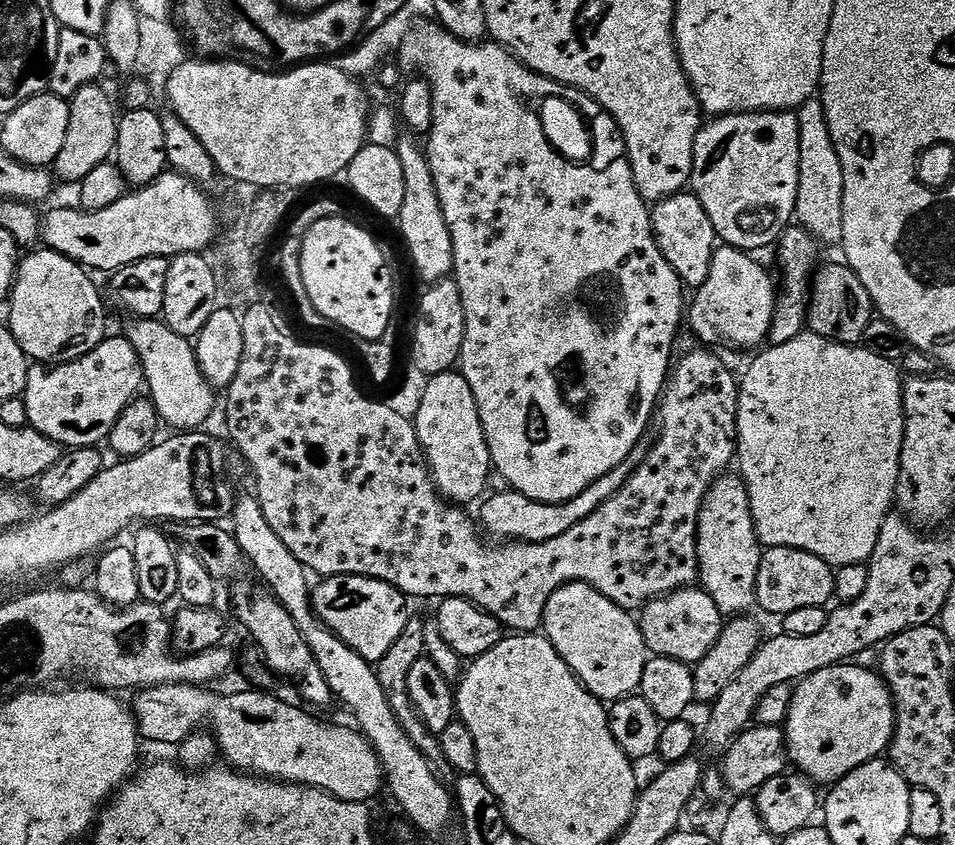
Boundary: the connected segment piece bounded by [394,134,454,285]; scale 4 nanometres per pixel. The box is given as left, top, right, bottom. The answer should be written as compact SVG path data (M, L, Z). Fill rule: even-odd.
M404 134L397 139L394 147L402 162L406 194L402 197L402 210L398 217L400 236L408 247L408 256L416 267L418 275L425 285L436 284L439 280L452 276L454 246L446 218L442 214L442 202L438 198L438 186L434 186L434 174L430 170L425 149L416 145L417 137Z

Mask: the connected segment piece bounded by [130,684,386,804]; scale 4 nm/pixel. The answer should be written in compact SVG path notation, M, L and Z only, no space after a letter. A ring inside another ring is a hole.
M163 684L162 686L154 686L153 688L145 688L135 693L136 701L131 701L130 707L136 717L136 727L145 741L153 740L156 744L172 744L172 746L179 746L190 733L197 731L201 726L209 720L210 731L216 737L216 747L221 757L225 756L227 763L231 765L237 772L251 774L257 778L267 778L270 780L278 780L285 784L305 784L307 788L320 788L324 792L329 792L330 795L336 796L340 800L345 800L351 804L368 804L372 799L379 794L380 788L385 787L386 781L384 779L384 768L380 765L380 759L376 751L370 746L370 742L363 734L355 727L339 728L336 724L323 724L320 720L315 720L311 716L311 711L305 710L303 707L295 708L292 704L287 704L284 700L279 700L276 696L268 696L267 691L251 690L252 692L232 692L229 696L215 696L212 690L204 686L197 686L195 684Z

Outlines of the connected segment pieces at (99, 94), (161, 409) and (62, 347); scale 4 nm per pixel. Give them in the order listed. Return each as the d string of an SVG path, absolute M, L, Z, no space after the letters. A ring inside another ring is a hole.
M99 83L88 84L70 98L70 130L66 130L66 142L62 142L62 150L54 165L54 176L57 181L65 180L72 186L79 185L80 181L86 178L86 174L94 170L94 166L109 163L113 155L116 146L118 108L116 112L111 98L100 87Z
M136 318L131 323L126 335L138 354L147 395L161 421L172 430L203 429L212 411L218 408L218 400L216 404L217 393L208 385L198 366L193 341L182 334L174 334L160 318Z
M39 251L27 253L20 261L12 294L6 300L6 323L29 361L44 366L68 364L105 340L104 300L91 275L76 261L60 252Z

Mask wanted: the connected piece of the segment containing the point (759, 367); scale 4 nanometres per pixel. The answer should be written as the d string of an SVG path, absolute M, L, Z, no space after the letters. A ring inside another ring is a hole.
M801 334L790 338L790 342L782 342L781 344L765 347L763 351L756 355L760 354L761 356L753 358L752 365L748 368L748 373L742 376L742 379L739 381L740 397L738 398L738 418L736 419L735 454L735 459L738 461L738 464L740 460L738 475L744 481L745 488L749 494L750 514L753 516L754 530L757 532L757 538L765 549L793 548L794 550L806 550L810 554L822 558L822 562L826 562L833 570L845 568L846 566L854 566L855 564L867 564L874 554L874 546L878 546L878 534L882 530L882 522L886 522L886 518L893 511L896 498L896 483L898 482L898 474L900 473L902 442L904 441L904 386L902 383L901 369L893 361L887 360L886 358L878 358L878 354L870 354L870 350L866 350L863 346L838 344L827 340L824 336L814 336L811 334Z

